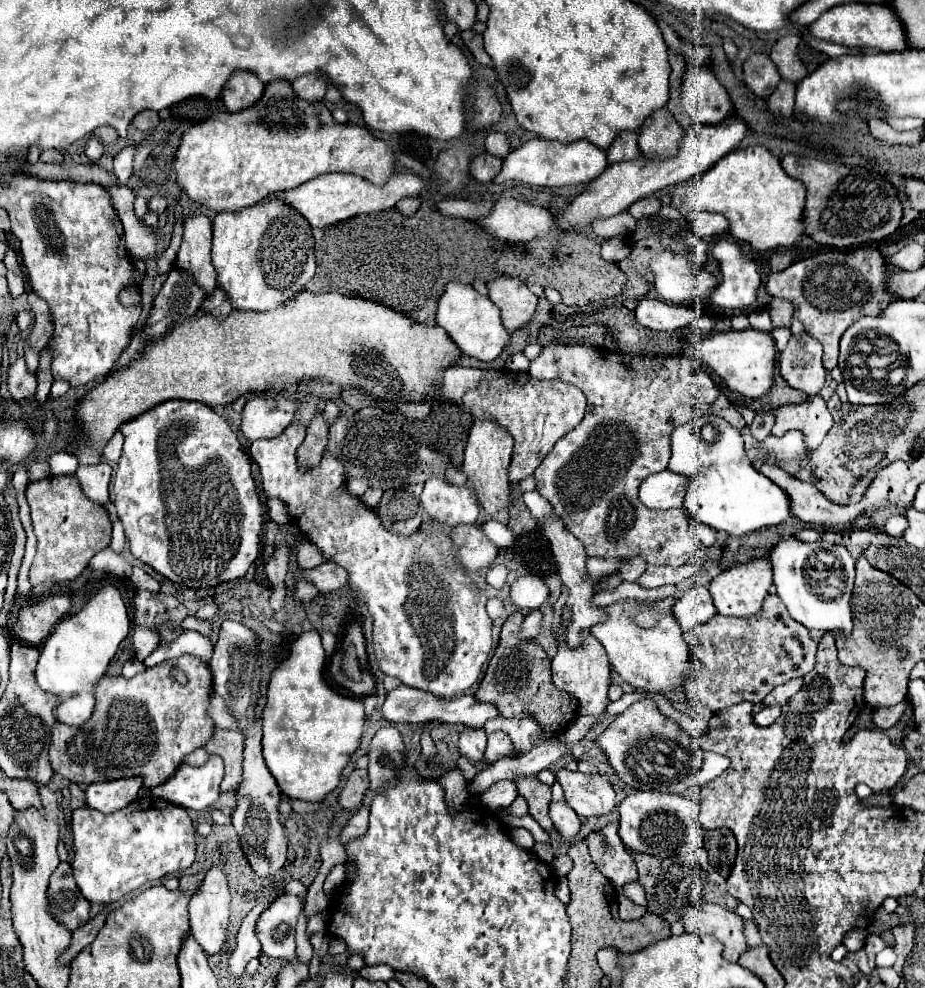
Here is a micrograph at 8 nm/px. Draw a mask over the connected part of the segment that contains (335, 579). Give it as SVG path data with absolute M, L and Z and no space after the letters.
M324 562L316 566L314 570L300 572L300 576L314 582L320 592L332 592L332 590L340 590L348 586L348 572L336 562Z

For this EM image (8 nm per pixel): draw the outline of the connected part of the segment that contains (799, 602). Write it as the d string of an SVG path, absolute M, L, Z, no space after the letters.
M796 538L780 540L770 554L774 568L774 586L780 600L786 604L792 620L808 630L840 632L850 636L854 630L850 596L854 588L854 558L844 546L824 540L800 542Z

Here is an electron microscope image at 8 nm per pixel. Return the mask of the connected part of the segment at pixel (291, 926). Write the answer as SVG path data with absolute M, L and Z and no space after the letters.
M282 894L270 904L270 910L258 920L258 938L262 952L270 958L292 960L296 956L296 922L302 912L298 896Z

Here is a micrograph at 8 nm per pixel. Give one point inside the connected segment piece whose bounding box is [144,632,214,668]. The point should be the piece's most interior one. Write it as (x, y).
(189, 643)

